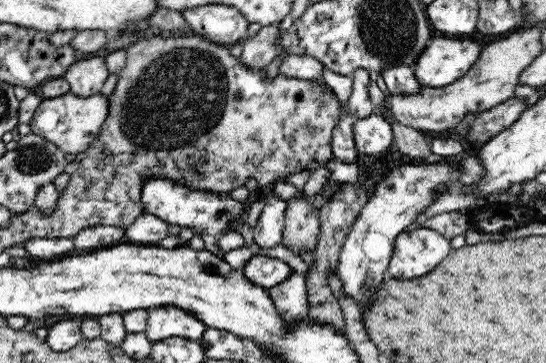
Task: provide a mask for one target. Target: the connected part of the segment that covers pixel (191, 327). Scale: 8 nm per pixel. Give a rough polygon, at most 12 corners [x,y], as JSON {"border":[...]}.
{"border":[[173,305],[151,308],[144,333],[201,340],[208,327]]}

